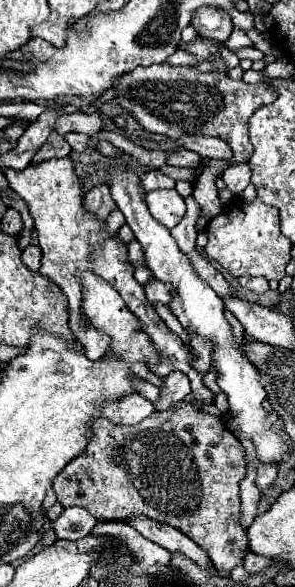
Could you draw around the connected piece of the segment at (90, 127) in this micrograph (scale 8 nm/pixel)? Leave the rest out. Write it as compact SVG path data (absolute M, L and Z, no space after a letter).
M95 111L95 113L73 113L73 115L61 115L55 123L55 131L59 135L65 135L69 131L73 133L83 133L87 137L95 137L101 133L101 115Z

